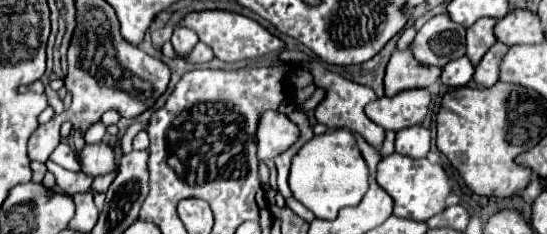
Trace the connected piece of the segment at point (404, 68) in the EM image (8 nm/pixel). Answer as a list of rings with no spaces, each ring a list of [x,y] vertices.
[[[408,49],[394,51],[384,75],[384,95],[394,97],[406,89],[426,89],[438,81],[440,71],[442,69],[438,67],[428,67],[414,61]]]

